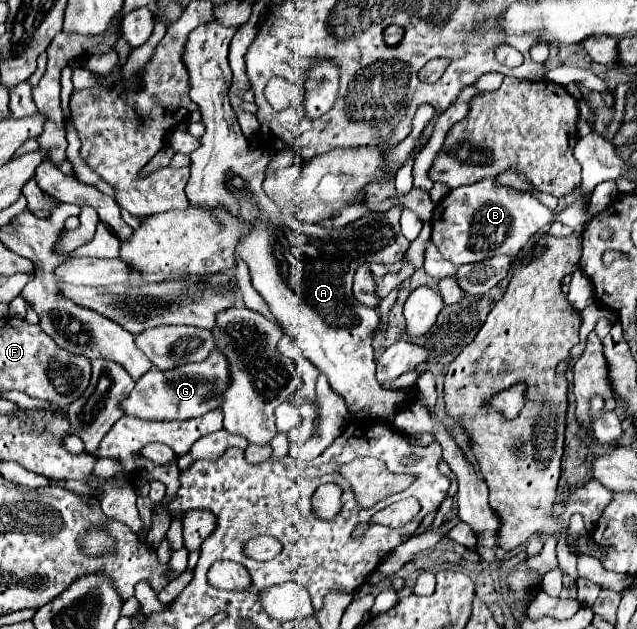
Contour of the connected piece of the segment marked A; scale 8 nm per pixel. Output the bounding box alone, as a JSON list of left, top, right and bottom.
[184,21,412,423]

